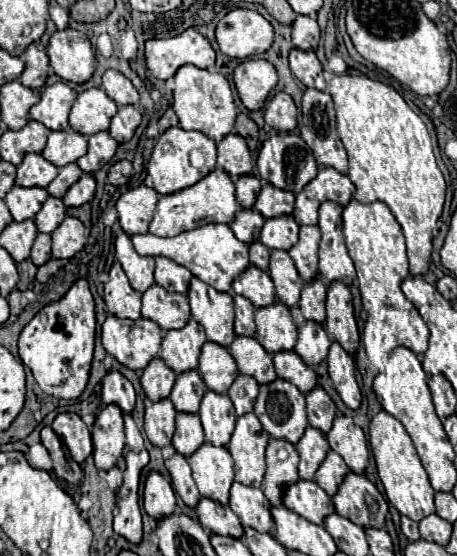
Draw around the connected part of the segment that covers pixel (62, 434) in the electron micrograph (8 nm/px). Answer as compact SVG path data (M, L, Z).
M72 412L58 414L56 420L52 422L52 430L68 448L72 460L76 460L78 464L82 464L92 454L90 432L78 414Z

